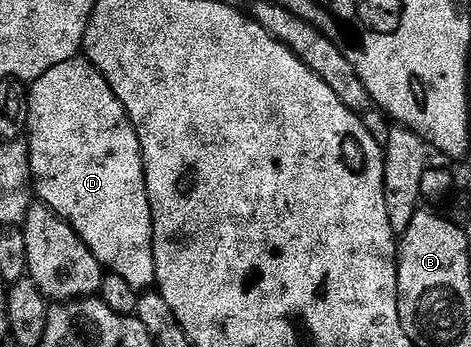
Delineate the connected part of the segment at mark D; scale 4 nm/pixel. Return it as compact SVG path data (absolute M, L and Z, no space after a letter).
M85 58L61 62L61 66L53 66L53 70L41 74L41 78L37 78L30 85L27 105L29 106L29 118L27 119L25 143L31 151L31 179L34 195L45 207L54 210L65 223L70 224L72 230L81 238L81 242L85 242L85 246L89 246L89 250L95 255L97 262L102 264L110 275L119 276L137 290L150 289L155 283L155 255L153 254L153 218L145 182L143 151L141 142L137 138L137 130L133 126L129 114L121 106L117 94L113 94L109 82L105 82L105 78L100 76L98 70Z

